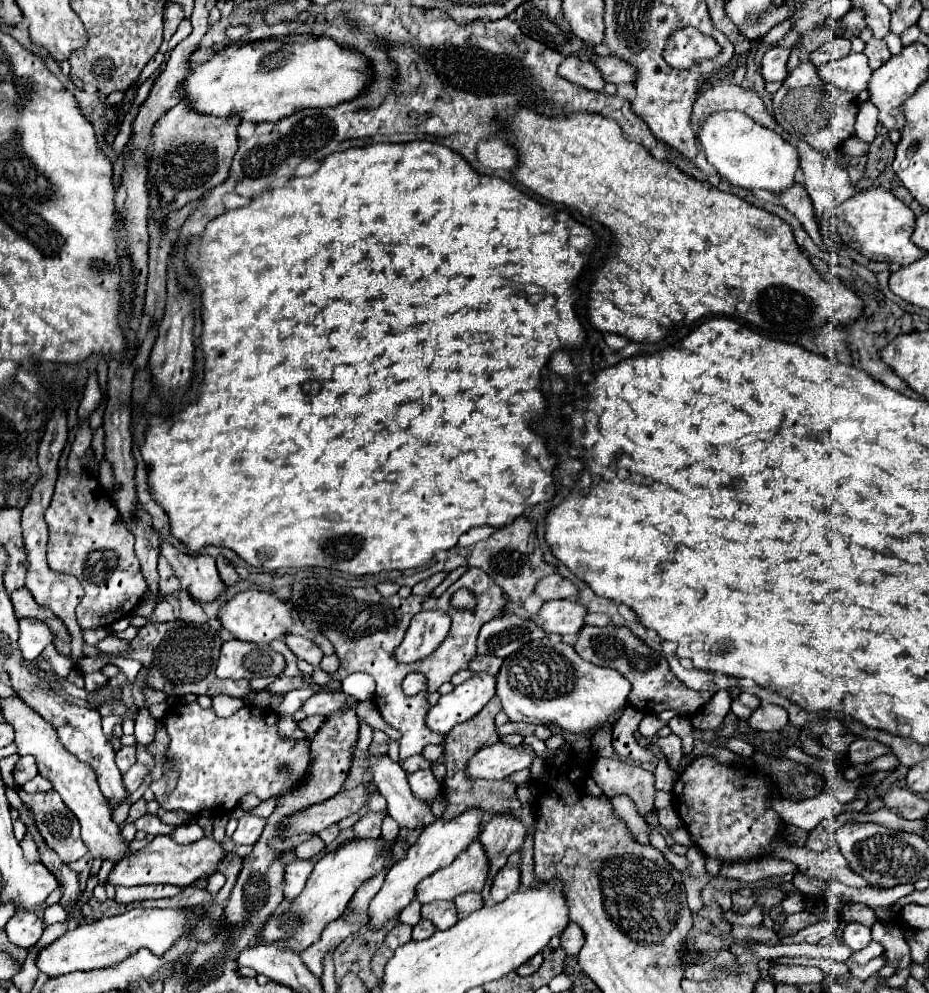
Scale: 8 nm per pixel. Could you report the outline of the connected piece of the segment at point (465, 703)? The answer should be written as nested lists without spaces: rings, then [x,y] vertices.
[[[475,673],[463,685],[457,685],[449,695],[439,697],[439,703],[425,715],[425,725],[439,735],[447,735],[457,723],[477,715],[495,695],[495,677]]]

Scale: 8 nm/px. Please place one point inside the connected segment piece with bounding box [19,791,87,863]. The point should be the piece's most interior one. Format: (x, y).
(58, 826)

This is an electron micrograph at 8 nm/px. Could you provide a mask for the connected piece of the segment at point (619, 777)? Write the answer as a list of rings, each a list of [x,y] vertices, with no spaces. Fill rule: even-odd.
[[[597,757],[590,768],[589,776],[603,789],[607,797],[629,795],[637,807],[637,813],[643,817],[653,811],[655,799],[655,775],[629,765],[618,758]]]

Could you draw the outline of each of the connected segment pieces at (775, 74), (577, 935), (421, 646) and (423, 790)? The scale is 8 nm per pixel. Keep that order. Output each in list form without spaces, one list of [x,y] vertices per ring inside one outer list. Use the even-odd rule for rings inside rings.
[[[771,47],[761,59],[761,75],[765,81],[785,81],[787,69],[785,63],[789,59],[789,49],[785,47]]]
[[[571,921],[571,925],[567,925],[567,931],[561,933],[561,945],[565,949],[567,955],[577,955],[579,949],[583,947],[585,943],[585,937],[583,937],[583,931],[579,929],[579,925],[575,925]]]
[[[441,609],[421,611],[411,619],[405,639],[393,651],[393,657],[399,663],[415,663],[421,661],[423,657],[429,657],[447,637],[449,627],[451,627],[451,617]]]
[[[407,773],[411,791],[423,799],[423,801],[433,801],[441,789],[441,783],[435,779],[435,775],[419,775],[419,773]]]

